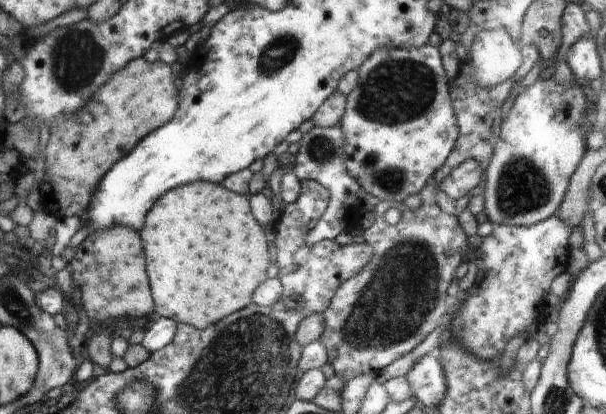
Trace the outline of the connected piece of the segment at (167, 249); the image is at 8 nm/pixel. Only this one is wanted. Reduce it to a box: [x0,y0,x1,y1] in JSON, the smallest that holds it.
[141,181,271,329]

